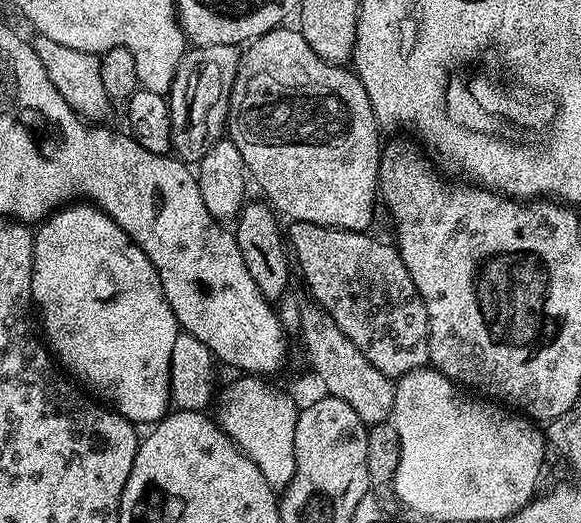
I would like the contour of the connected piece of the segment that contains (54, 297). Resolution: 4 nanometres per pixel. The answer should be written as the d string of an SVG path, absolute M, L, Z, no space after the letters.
M68 204L56 210L54 214L47 215L38 229L34 231L34 236L35 247L33 248L31 301L34 309L37 311L38 317L39 314L43 317L43 326L41 322L41 334L45 339L46 345L49 347L50 353L57 359L58 365L62 367L80 387L90 391L100 403L106 404L110 409L114 410L115 413L123 418L127 418L131 422L136 424L142 424L142 422L154 424L167 417L169 407L172 405L171 357L173 356L173 344L177 344L181 327L178 320L173 316L173 308L169 308L169 300L161 288L159 274L153 268L149 256L145 256L145 252L141 252L141 248L137 248L137 244L133 244L133 240L105 211L100 210L98 206L92 206L90 204Z

